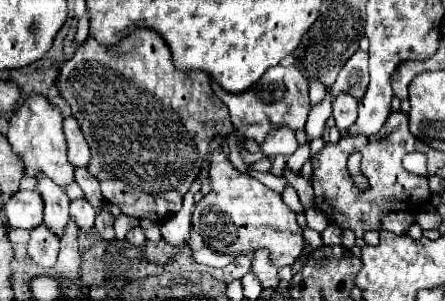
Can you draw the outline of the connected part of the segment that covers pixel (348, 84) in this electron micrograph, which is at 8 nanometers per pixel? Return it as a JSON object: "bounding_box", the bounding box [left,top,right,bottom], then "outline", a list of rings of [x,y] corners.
{"bounding_box":[332,49,370,101],"outline":[[[358,49],[342,67],[336,83],[332,85],[332,93],[334,93],[334,97],[338,93],[350,93],[354,99],[360,101],[366,93],[368,81],[370,81],[370,77],[368,77],[368,53]]]}

